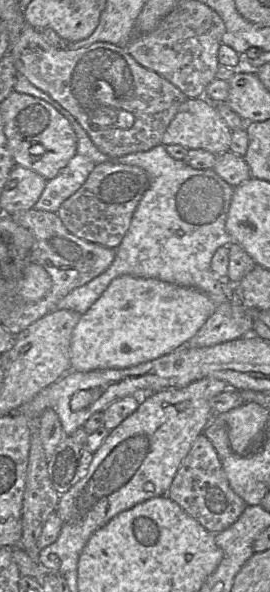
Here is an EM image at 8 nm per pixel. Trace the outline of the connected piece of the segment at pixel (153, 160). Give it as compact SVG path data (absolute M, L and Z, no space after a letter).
M60 105L60 107L61 107L61 108L62 108L62 109L63 109L63 110L64 110L64 111L66 111L66 112L67 112L67 113L68 113L68 114L67 114L67 116L66 116L66 115L65 115L65 114L64 114L64 113L63 113L63 112L61 112L61 113L62 113L62 114L63 114L63 116L64 116L64 117L65 117L65 118L66 118L66 119L67 119L67 120L68 120L68 121L69 121L69 123L70 123L70 124L71 124L71 126L72 126L72 128L73 128L73 130L74 130L74 132L75 132L75 134L76 134L76 137L77 137L77 154L78 154L78 155L83 155L83 156L85 156L85 157L87 157L87 158L88 158L88 159L90 159L90 160L91 160L91 161L93 161L93 162L94 162L94 163L95 163L95 164L96 164L96 165L97 165L97 164L100 164L100 163L103 163L103 162L107 162L107 161L111 161L111 160L115 160L115 161L116 161L116 162L118 162L118 163L120 163L120 164L127 164L127 165L134 165L134 166L138 166L138 167L140 167L140 168L142 168L142 169L143 169L143 170L145 170L145 171L146 171L146 172L147 172L147 173L148 173L148 175L149 175L149 177L150 177L150 186L149 186L149 188L148 188L148 189L147 189L147 191L146 191L146 192L145 192L145 193L144 193L144 195L143 195L143 197L142 197L142 198L141 198L141 200L140 200L140 202L139 202L139 204L138 204L138 206L137 206L137 208L136 208L136 210L135 210L135 212L134 212L134 214L133 214L133 217L132 217L132 220L131 220L131 224L130 224L130 226L129 226L129 229L128 229L128 231L127 231L127 233L126 233L126 234L125 234L125 236L124 236L124 238L123 238L123 240L122 240L122 242L121 242L121 243L120 243L120 245L119 245L119 246L118 246L118 247L117 247L117 248L116 248L116 249L115 249L115 259L114 259L114 261L113 261L113 263L112 263L112 264L111 264L111 265L110 265L110 267L109 267L109 268L108 268L108 269L107 269L107 270L106 270L106 271L104 271L104 272L103 272L103 273L102 273L102 274L100 274L100 275L99 275L99 276L97 276L97 277L96 277L96 278L94 278L94 279L93 279L93 280L91 280L91 281L90 281L90 282L89 282L89 283L87 283L87 284L85 284L85 285L84 285L84 286L81 286L81 287L78 287L78 288L76 288L76 289L74 289L74 290L73 290L73 291L72 291L72 292L71 292L71 293L69 293L69 295L67 295L67 296L66 296L66 297L65 297L65 298L63 298L63 299L62 299L62 300L61 300L61 301L60 301L60 302L59 302L59 303L58 303L58 304L57 304L57 305L56 305L56 307L55 307L55 309L54 309L54 311L55 311L55 310L71 310L71 311L75 311L75 312L77 312L77 313L79 313L79 314L81 314L81 315L83 315L83 314L85 314L85 313L86 313L86 312L87 312L87 311L88 311L88 310L89 310L89 309L90 309L90 308L91 308L91 307L92 307L92 305L93 305L93 304L94 304L94 303L95 303L95 302L96 302L96 301L97 301L97 300L98 300L98 299L99 299L99 298L100 298L100 297L101 297L101 295L102 295L102 294L103 294L103 293L104 293L104 291L105 291L105 290L106 290L106 289L107 289L107 288L108 288L108 286L109 286L109 285L110 285L110 283L111 283L111 282L112 282L112 281L113 281L113 280L114 280L114 279L115 279L115 278L117 278L117 277L120 277L120 276L122 276L122 275L132 275L132 276L135 276L135 277L140 277L140 278L153 278L153 279L158 279L158 280L161 280L161 281L164 281L164 282L168 282L168 283L172 283L172 284L176 284L176 285L179 285L179 286L184 286L184 287L189 287L189 288L194 288L194 289L197 289L197 290L200 290L200 291L202 291L202 292L204 292L204 293L205 293L205 294L207 294L207 295L208 295L208 296L209 296L209 297L210 297L210 298L211 298L211 299L212 299L212 300L213 300L213 301L214 301L214 302L215 302L215 304L216 304L216 305L220 305L220 304L221 304L221 303L223 303L223 302L225 302L225 301L226 301L226 300L227 300L227 299L228 299L228 286L229 286L229 283L228 283L228 281L227 281L227 280L225 280L225 279L220 279L220 278L219 278L219 277L218 277L218 276L217 276L217 275L216 275L216 274L215 274L215 273L214 273L214 272L213 272L213 271L212 271L212 269L211 269L211 260L212 260L212 257L213 257L213 255L214 255L214 254L215 254L215 252L216 252L216 250L217 250L217 249L218 249L218 248L219 248L219 247L221 247L221 246L224 246L224 245L227 245L227 246L228 246L228 245L230 245L230 244L231 244L231 243L232 243L232 242L233 242L233 239L232 239L232 237L231 237L231 235L230 235L230 234L229 234L229 233L228 233L228 231L227 231L227 230L226 230L226 220L227 220L227 216L228 216L228 212L229 212L229 208L230 208L230 204L231 204L231 200L232 200L232 196L233 196L233 192L234 192L234 188L235 188L235 187L233 187L233 186L231 186L231 185L230 185L230 184L228 184L228 183L227 183L227 182L226 182L226 181L225 181L225 180L223 180L223 179L222 179L222 178L221 178L221 177L220 177L220 176L219 176L219 175L218 175L218 174L217 174L217 173L216 173L216 172L215 172L215 171L214 171L214 170L213 170L213 169L212 169L212 168L211 168L211 169L194 169L194 168L192 168L192 167L191 167L191 166L189 166L189 165L188 165L188 164L186 164L186 163L185 163L185 161L183 161L183 160L177 160L177 159L174 159L174 158L173 158L173 157L171 157L171 156L170 156L170 155L169 155L169 154L168 154L168 152L167 152L167 150L166 150L166 149L165 149L165 146L164 146L164 145L163 145L163 144L160 144L160 145L157 145L157 146L155 146L155 147L154 147L154 148L152 148L152 149L150 149L150 150L148 150L148 151L142 151L142 152L136 152L136 153L131 153L131 154L128 154L128 155L125 155L125 156L122 156L122 157L119 157L119 158L115 158L115 159L112 159L112 158L111 158L111 157L109 157L109 156L107 156L107 155L106 155L106 154L104 154L104 153L102 153L102 152L101 152L101 151L100 151L100 150L99 150L99 149L98 149L98 148L97 148L97 147L96 147L96 146L95 146L95 144L94 144L94 143L93 143L93 142L92 142L92 140L91 140L91 139L90 139L90 137L89 137L89 135L88 135L88 134L87 134L87 132L86 132L86 131L85 131L85 130L84 130L84 129L83 129L83 128L82 128L82 126L81 126L81 125L80 125L80 124L79 124L79 122L78 122L78 121L77 121L77 120L76 120L76 118L75 118L75 117L74 117L74 116L73 116L73 115L71 115L71 114L70 114L70 113L69 113L69 112L68 112L68 111L67 111L67 110L66 110L66 109L64 109L64 108L63 108L63 107L62 107L62 106L61 106L61 105Z

